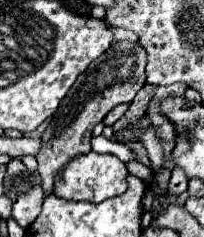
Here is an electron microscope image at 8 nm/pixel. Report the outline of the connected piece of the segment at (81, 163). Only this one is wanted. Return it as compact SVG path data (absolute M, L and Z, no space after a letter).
M88 152L84 156L76 156L68 166L60 172L54 194L62 200L76 200L76 202L104 202L112 196L124 194L126 192L126 174L128 168L124 162L120 162L112 154L98 154L98 152Z

